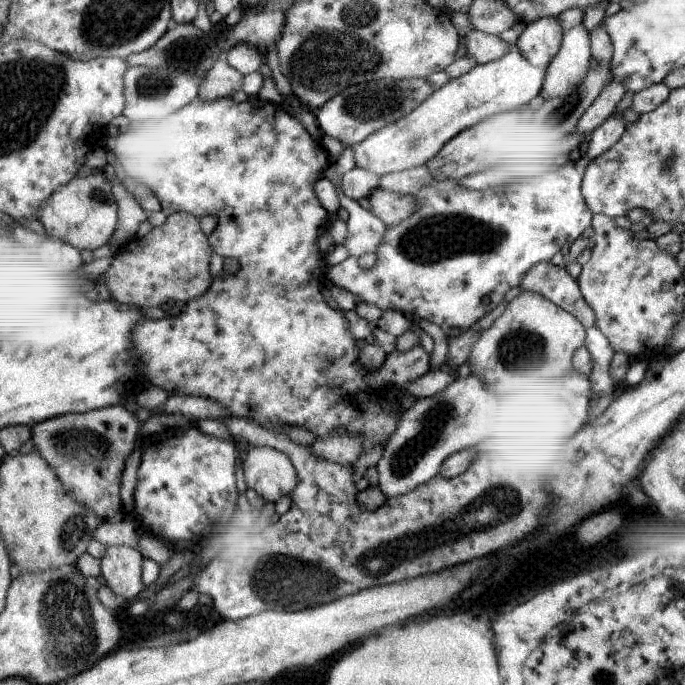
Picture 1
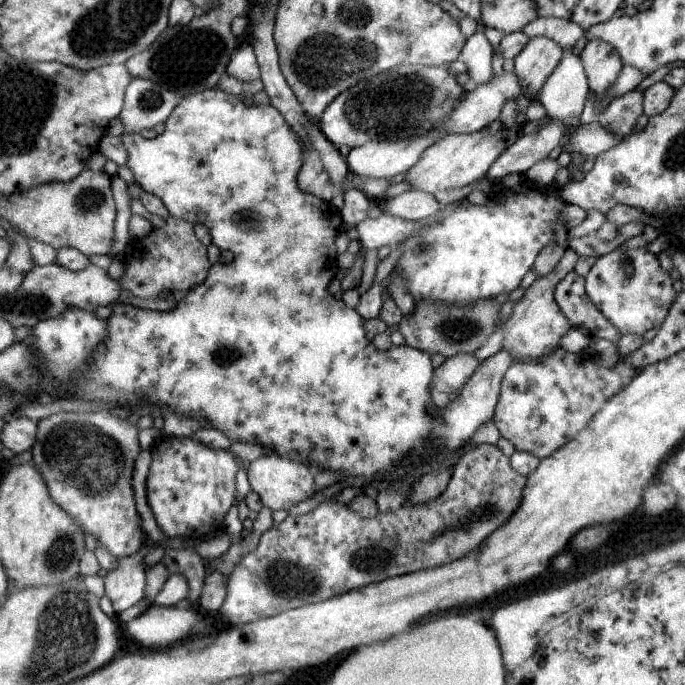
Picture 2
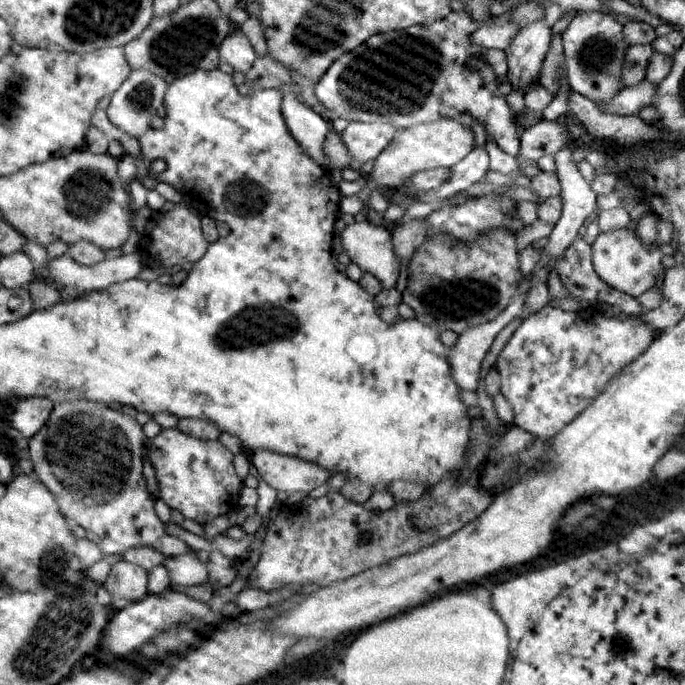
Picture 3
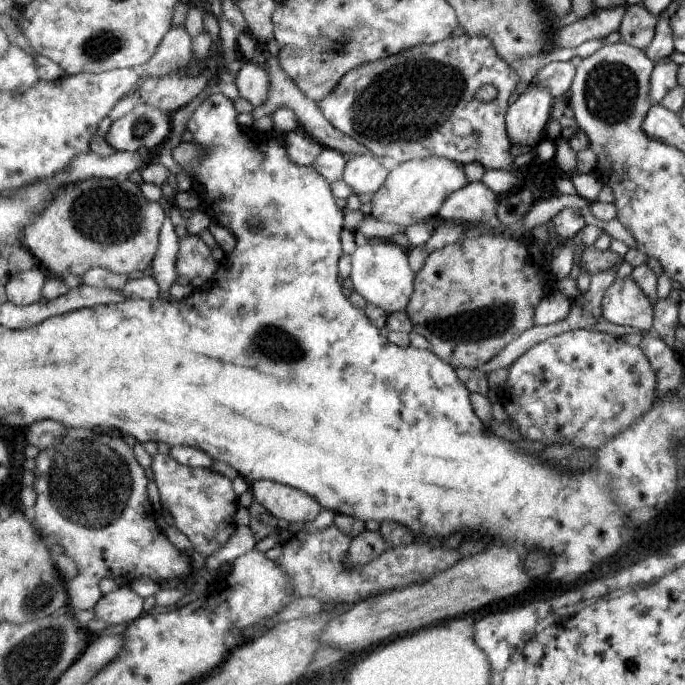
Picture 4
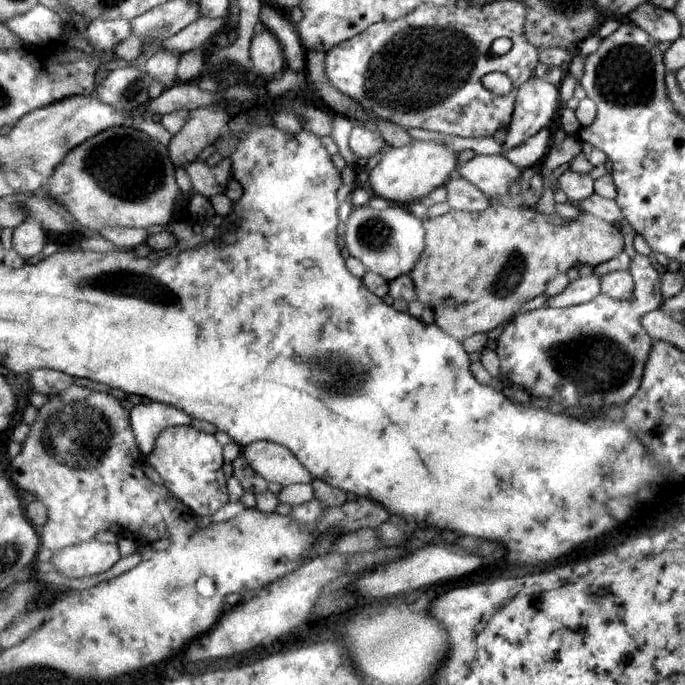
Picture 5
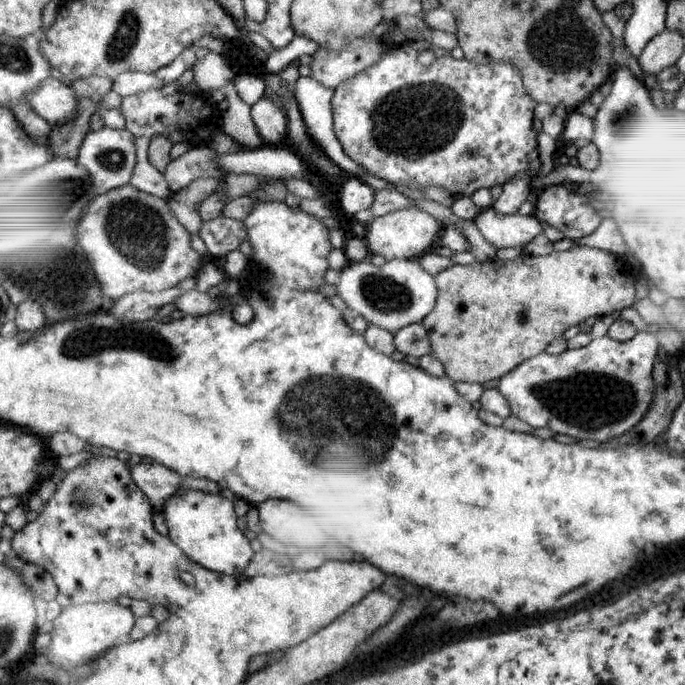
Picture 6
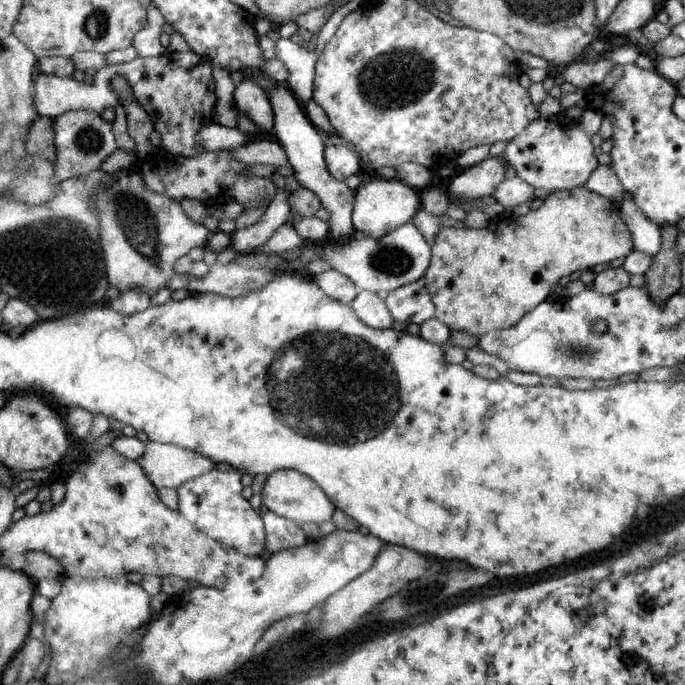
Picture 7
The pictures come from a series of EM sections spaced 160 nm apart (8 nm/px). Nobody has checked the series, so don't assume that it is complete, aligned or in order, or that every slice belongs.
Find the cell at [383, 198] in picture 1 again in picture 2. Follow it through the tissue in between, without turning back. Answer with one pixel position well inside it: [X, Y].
[412, 206]

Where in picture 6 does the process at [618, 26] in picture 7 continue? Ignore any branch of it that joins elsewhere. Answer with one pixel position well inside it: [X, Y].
[663, 51]

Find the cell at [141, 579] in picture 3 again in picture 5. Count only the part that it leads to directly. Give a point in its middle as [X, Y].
[88, 559]

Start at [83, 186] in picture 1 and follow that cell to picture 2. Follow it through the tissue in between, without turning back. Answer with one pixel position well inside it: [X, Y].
[82, 214]

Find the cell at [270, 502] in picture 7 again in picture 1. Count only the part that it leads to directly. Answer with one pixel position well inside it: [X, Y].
[271, 472]

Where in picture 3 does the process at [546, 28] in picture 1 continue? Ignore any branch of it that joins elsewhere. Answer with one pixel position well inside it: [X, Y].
[525, 55]

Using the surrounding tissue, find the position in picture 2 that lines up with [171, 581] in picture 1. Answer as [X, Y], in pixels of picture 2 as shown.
[171, 581]

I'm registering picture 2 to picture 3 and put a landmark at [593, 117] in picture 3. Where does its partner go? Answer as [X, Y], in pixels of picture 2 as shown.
[600, 148]

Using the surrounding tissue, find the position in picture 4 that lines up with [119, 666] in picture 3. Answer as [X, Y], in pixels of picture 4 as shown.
[111, 684]

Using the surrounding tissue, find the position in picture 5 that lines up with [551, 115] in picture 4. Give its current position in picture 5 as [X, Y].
[559, 89]

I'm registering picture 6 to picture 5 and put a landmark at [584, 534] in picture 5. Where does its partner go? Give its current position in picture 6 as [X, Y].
[596, 582]

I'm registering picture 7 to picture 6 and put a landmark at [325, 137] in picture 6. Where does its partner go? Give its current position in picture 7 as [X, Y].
[308, 102]

